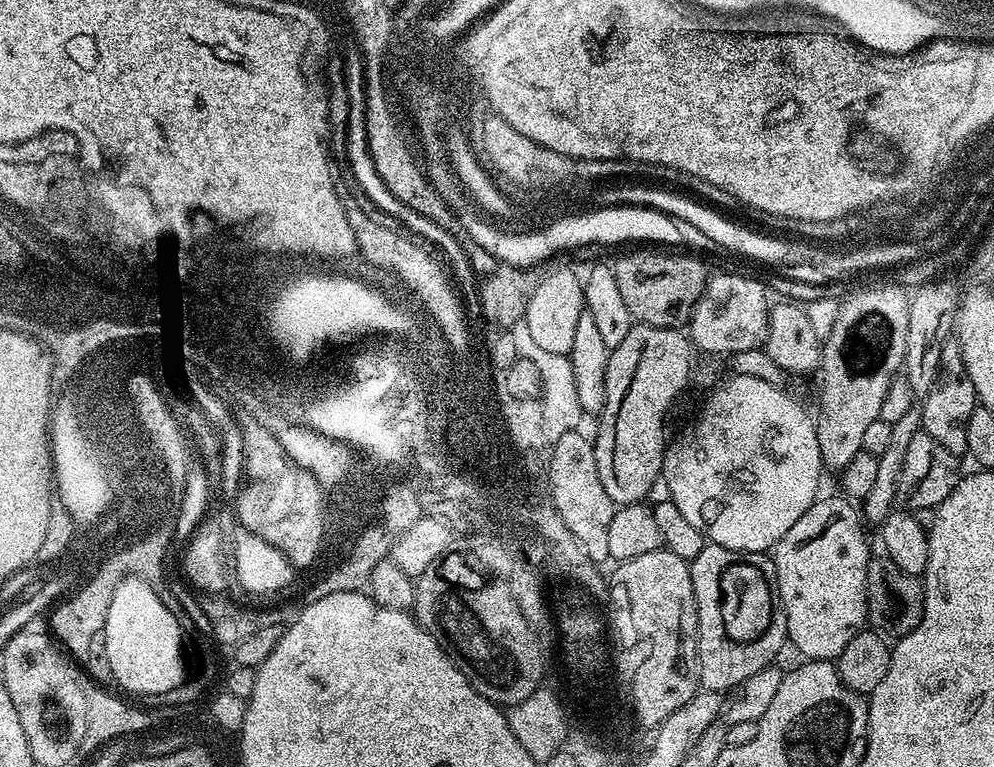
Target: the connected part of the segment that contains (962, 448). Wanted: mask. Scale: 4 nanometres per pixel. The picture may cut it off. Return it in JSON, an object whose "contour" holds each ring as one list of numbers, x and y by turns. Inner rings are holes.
{"contour":[[956,341,945,342,940,354,940,365,934,378,934,386,922,398,920,408,920,423,922,430,934,438,934,442,939,442,941,446,946,446,950,454,957,458,963,457,968,451,966,442,966,426,970,422,970,414,978,406,974,382,970,382,970,374,966,374,966,366,962,362,960,346]]}

